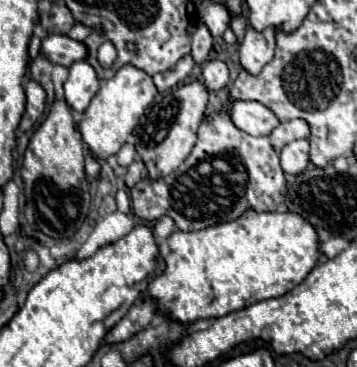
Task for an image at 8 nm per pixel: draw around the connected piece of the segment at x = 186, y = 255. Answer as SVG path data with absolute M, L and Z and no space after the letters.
M245 210L239 218L231 222L209 226L197 232L175 230L169 238L161 240L159 250L167 268L149 284L147 296L157 298L159 308L165 308L167 316L179 322L217 318L217 310L221 310L221 316L225 316L261 300L279 298L281 294L287 294L293 286L301 284L321 256L315 226L301 214L289 210L259 214L255 210Z

